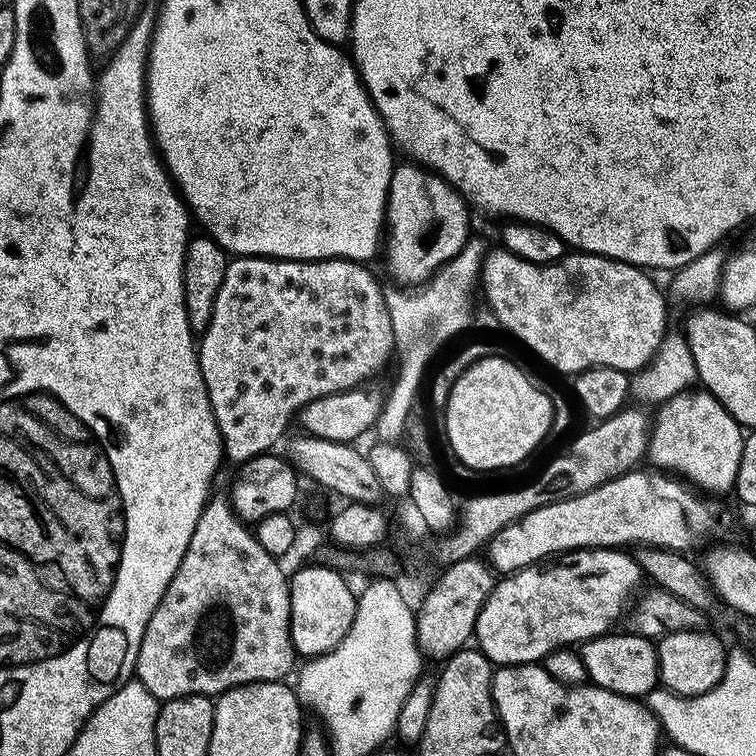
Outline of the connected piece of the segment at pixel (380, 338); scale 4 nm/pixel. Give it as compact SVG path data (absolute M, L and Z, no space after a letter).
M237 256L229 259L228 269L226 270L226 278L222 278L222 286L218 286L218 298L214 298L214 310L210 322L206 326L206 330L199 337L198 340L198 355L200 358L200 369L202 370L202 378L204 379L204 389L208 391L210 398L210 406L214 418L218 422L218 430L220 431L221 438L224 439L224 455L230 461L233 460L236 466L245 464L248 460L255 460L264 453L271 453L275 449L276 444L280 437L289 431L288 423L293 422L294 417L299 414L308 403L314 402L315 399L320 399L326 395L332 395L335 392L350 391L352 389L359 389L361 386L367 385L367 380L371 378L375 372L380 372L388 364L394 356L394 331L390 324L390 315L387 314L386 302L384 301L384 288L382 284L376 281L376 276L371 272L371 267L365 266L358 260L276 260L273 256Z

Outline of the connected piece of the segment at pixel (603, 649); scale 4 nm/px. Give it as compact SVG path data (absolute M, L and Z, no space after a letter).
M607 632L579 645L578 651L586 666L588 680L612 693L633 698L647 697L659 685L660 660L657 658L656 644L649 637L633 632L618 633Z

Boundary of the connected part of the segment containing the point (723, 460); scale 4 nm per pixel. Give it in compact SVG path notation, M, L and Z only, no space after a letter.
M685 390L664 401L655 412L646 455L648 460L652 459L651 467L683 478L705 493L731 493L736 486L738 462L742 462L745 433L726 414L722 402L703 390Z

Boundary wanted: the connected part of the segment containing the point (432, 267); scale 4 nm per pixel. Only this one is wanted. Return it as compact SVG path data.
M397 163L392 169L388 187L386 221L386 252L388 272L400 286L421 285L439 267L450 262L470 237L468 230L469 205L463 196L445 182L438 172L431 172L423 164Z

